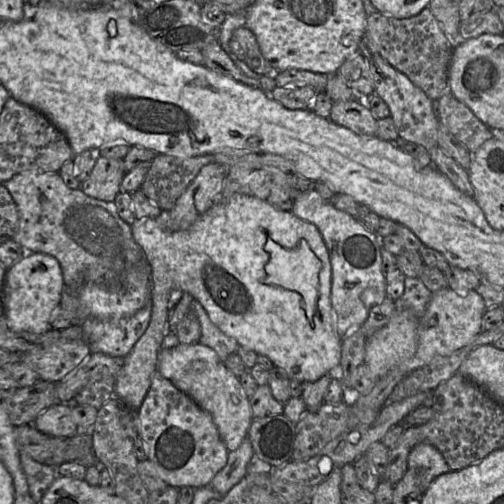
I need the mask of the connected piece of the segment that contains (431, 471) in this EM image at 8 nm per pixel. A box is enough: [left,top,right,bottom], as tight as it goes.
[407,443,451,496]

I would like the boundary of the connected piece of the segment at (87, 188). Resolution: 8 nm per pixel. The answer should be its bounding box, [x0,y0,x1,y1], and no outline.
[80,157,125,202]

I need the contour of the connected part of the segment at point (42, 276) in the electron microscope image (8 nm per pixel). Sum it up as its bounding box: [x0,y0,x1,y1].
[3,253,64,334]

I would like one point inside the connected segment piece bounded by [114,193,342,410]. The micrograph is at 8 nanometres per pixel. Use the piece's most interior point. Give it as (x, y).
(263, 275)

